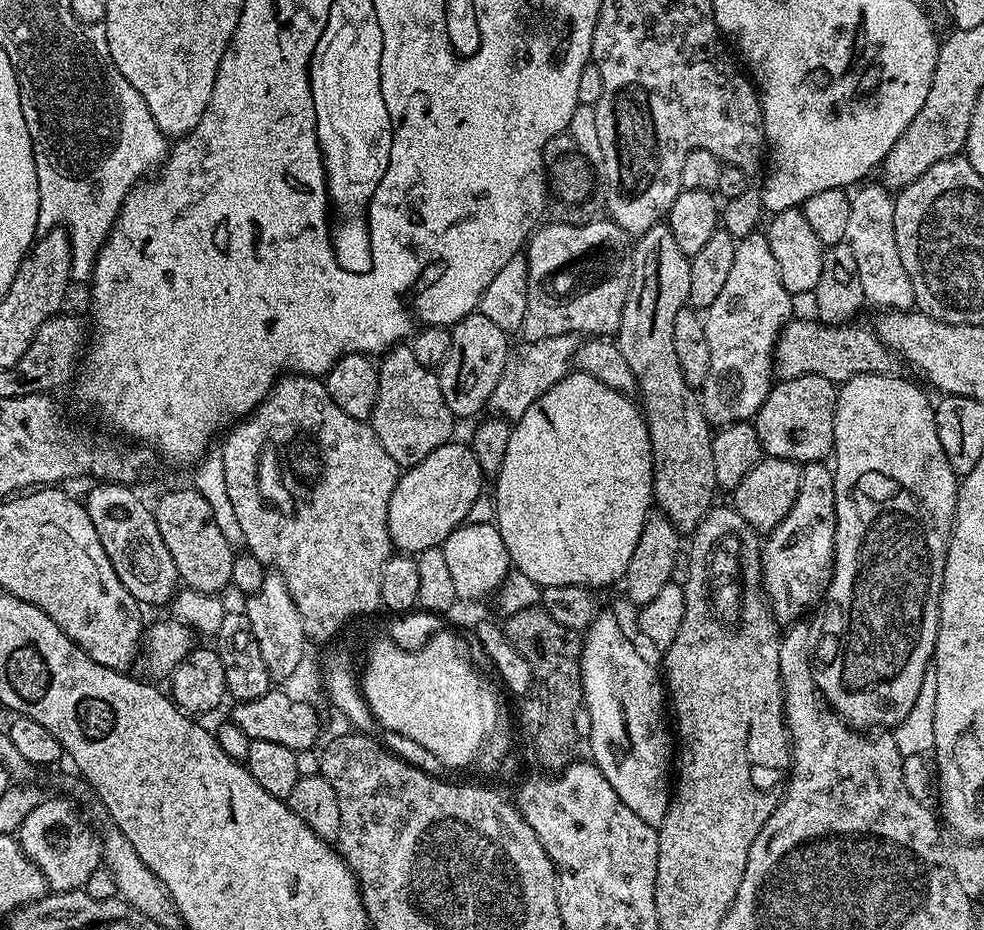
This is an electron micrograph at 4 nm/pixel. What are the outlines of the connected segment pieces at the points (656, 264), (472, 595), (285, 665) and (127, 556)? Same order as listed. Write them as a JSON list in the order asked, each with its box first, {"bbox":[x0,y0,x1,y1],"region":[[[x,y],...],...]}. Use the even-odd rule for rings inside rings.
[{"bbox":[614,223,718,534],"region":[[[658,223],[643,232],[632,250],[630,290],[620,329],[614,337],[630,370],[634,370],[642,415],[648,422],[655,507],[681,534],[695,532],[718,495],[712,449],[714,432],[704,417],[699,395],[686,382],[682,366],[678,366],[678,354],[674,354],[674,318],[688,304],[691,265],[690,257],[678,250],[667,223]]]},{"bbox":[442,522,510,600],"region":[[[467,522],[455,528],[445,538],[442,545],[446,554],[446,563],[454,581],[457,597],[463,600],[480,600],[497,591],[508,579],[510,561],[506,542],[502,542],[502,534],[495,523],[469,524]]]},{"bbox":[242,570,306,681],"region":[[[272,570],[267,573],[262,582],[262,588],[247,597],[242,611],[247,614],[252,623],[254,638],[258,638],[258,650],[262,650],[262,662],[266,662],[266,670],[273,681],[288,680],[300,668],[304,660],[304,644],[306,637],[302,618],[294,606],[294,598],[286,590],[286,582],[279,572]]]},{"bbox":[83,482,181,605],"region":[[[111,482],[95,486],[89,490],[83,505],[90,514],[90,522],[94,522],[94,530],[98,530],[102,550],[106,550],[110,566],[114,566],[114,574],[118,574],[122,586],[130,590],[137,604],[167,605],[176,595],[181,578],[174,566],[174,557],[166,550],[166,542],[162,542],[162,534],[158,534],[155,511],[140,501],[135,487]]]}]

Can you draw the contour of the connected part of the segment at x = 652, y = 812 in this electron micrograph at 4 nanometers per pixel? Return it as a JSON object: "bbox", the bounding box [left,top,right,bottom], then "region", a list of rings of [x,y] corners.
{"bbox":[580,611,674,829],"region":[[[601,611],[596,619],[588,625],[582,636],[580,649],[580,673],[582,674],[582,690],[584,691],[583,711],[588,712],[588,728],[586,736],[593,744],[593,756],[596,767],[602,770],[606,782],[614,786],[614,794],[642,822],[659,829],[668,813],[670,799],[670,776],[668,767],[674,764],[674,744],[668,741],[670,724],[664,721],[666,716],[666,688],[662,683],[661,673],[657,665],[646,662],[634,651],[631,639],[620,629],[620,624],[610,613]]]}

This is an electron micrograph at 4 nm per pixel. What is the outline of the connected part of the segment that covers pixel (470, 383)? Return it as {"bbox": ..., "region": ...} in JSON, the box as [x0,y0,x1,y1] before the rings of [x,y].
{"bbox":[438,310,509,417],"region":[[[478,310],[454,325],[450,354],[446,354],[438,369],[442,398],[446,398],[446,406],[450,406],[453,417],[472,416],[475,412],[485,411],[483,408],[491,401],[494,386],[498,386],[498,378],[502,378],[502,370],[508,361],[508,340],[509,333],[494,326],[494,322],[490,322],[490,318],[486,318]]]}

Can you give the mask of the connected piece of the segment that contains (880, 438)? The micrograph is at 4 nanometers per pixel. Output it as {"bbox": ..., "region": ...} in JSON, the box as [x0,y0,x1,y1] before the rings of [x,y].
{"bbox":[810,374,958,730],"region":[[[862,374],[855,376],[849,380],[843,381],[839,385],[836,393],[836,413],[834,414],[834,490],[836,491],[836,558],[832,565],[832,579],[828,582],[826,595],[823,597],[822,605],[824,609],[816,616],[816,621],[810,624],[810,659],[812,661],[812,673],[814,674],[814,682],[820,688],[821,694],[827,700],[830,707],[844,719],[848,724],[857,730],[880,730],[883,724],[895,726],[902,722],[902,718],[906,718],[906,714],[910,714],[910,710],[914,707],[914,698],[918,698],[918,689],[922,686],[922,674],[926,674],[926,670],[933,663],[936,654],[936,639],[938,638],[938,630],[940,629],[940,591],[942,590],[942,582],[944,581],[944,567],[946,566],[946,558],[948,557],[948,537],[952,534],[952,523],[956,520],[956,493],[958,491],[958,477],[956,471],[950,466],[950,462],[946,458],[946,450],[942,450],[942,442],[938,442],[938,426],[936,425],[936,409],[933,401],[928,401],[928,396],[916,384],[904,380],[903,375],[898,376],[879,376],[878,374]]]}

